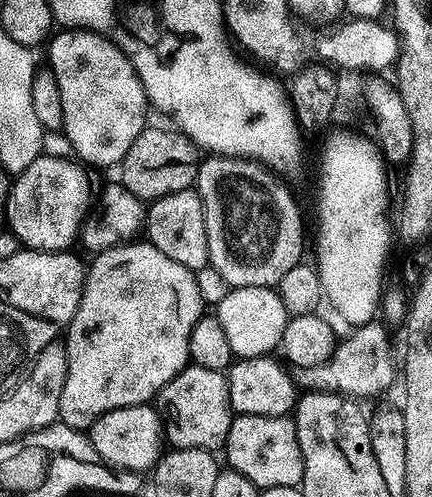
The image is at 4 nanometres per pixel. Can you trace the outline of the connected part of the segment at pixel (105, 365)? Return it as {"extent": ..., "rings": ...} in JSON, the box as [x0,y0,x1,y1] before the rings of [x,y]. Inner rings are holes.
{"extent":[58,244,204,431],"rings":[[[152,244],[117,245],[108,251],[97,254],[91,261],[94,262],[91,265],[89,262],[86,269],[86,281],[82,284],[82,294],[76,307],[76,315],[64,330],[68,375],[64,379],[64,391],[60,391],[60,411],[58,412],[61,424],[83,431],[89,430],[90,426],[96,423],[96,419],[100,419],[100,415],[104,415],[108,411],[116,411],[120,407],[128,407],[129,405],[145,405],[153,402],[163,387],[178,372],[186,368],[190,361],[188,341],[192,339],[192,327],[196,327],[198,320],[204,316],[204,302],[200,295],[200,287],[194,278],[195,270],[184,267],[184,263],[176,263],[176,259],[168,259],[168,255],[164,255],[164,251],[160,251]]]}

